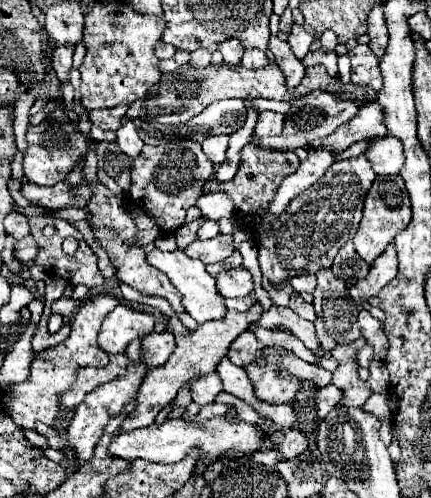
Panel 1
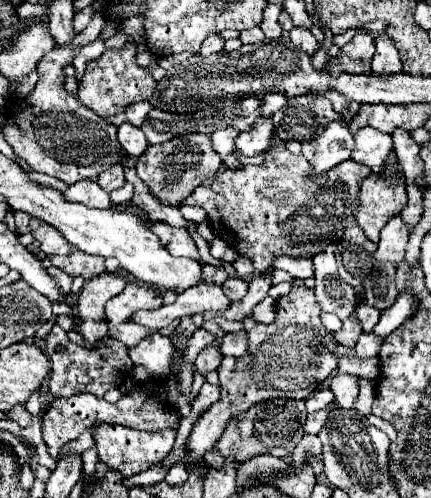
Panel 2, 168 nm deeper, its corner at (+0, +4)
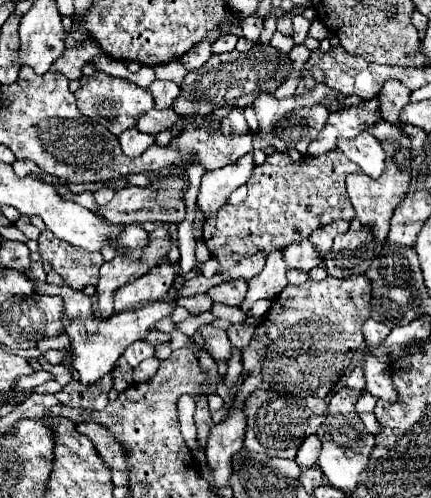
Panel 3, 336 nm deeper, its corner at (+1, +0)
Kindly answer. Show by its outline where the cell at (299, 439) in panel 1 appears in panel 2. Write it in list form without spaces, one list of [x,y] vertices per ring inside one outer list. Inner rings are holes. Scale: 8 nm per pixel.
[[[320,410],[320,412],[314,412],[314,414],[308,414],[306,422],[304,422],[304,434],[318,434],[324,420],[328,416],[328,410]]]

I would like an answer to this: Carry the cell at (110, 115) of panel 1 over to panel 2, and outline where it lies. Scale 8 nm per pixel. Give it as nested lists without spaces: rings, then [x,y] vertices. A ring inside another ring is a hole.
[[[136,102],[136,104],[130,104],[124,112],[116,114],[116,116],[110,116],[110,118],[104,118],[104,120],[108,120],[110,124],[116,124],[116,126],[120,126],[126,120],[134,126],[140,126],[150,110],[152,110],[152,106],[148,102]]]

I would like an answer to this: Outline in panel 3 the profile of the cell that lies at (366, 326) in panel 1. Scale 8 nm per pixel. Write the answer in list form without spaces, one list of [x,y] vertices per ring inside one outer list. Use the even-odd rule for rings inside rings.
[[[371,318],[363,324],[363,336],[369,346],[379,346],[389,336],[389,332],[391,332],[391,328],[387,328],[385,324],[379,324]]]

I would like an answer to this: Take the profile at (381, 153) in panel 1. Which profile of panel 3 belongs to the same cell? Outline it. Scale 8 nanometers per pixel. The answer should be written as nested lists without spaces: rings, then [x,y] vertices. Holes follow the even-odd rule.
[[[363,132],[351,140],[339,140],[337,148],[359,168],[371,176],[377,178],[383,172],[383,162],[385,162],[385,150],[381,148],[379,140],[371,132]]]

